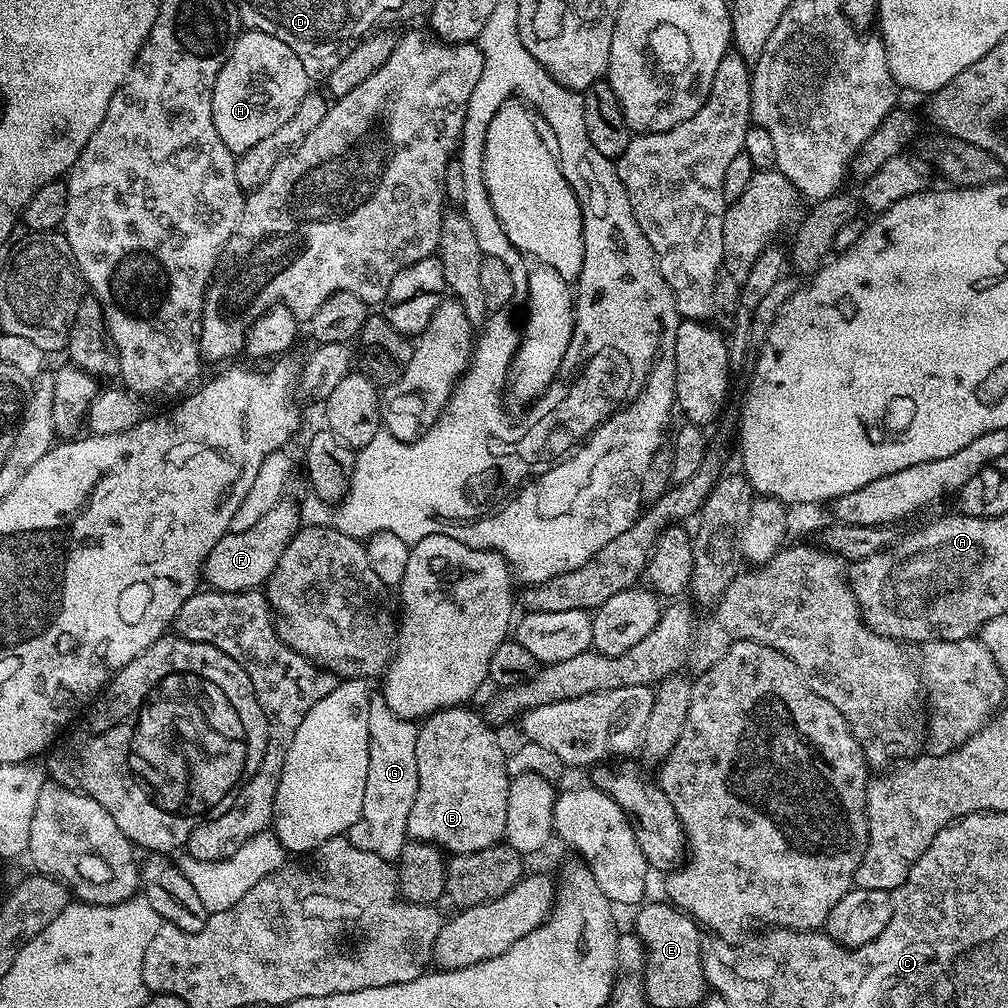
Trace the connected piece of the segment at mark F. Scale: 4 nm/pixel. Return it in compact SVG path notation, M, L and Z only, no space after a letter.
M282 498L270 510L266 510L266 514L262 514L262 518L258 518L250 530L230 530L204 559L202 576L206 584L208 580L207 587L218 592L250 592L267 585L270 574L274 574L278 566L278 558L282 558L286 546L301 527L299 510L288 498Z

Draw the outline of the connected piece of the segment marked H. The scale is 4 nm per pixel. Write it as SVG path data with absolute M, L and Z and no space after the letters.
M241 31L212 91L212 117L218 138L233 154L250 150L294 115L309 90L306 66L298 62L298 54L286 42L265 32Z

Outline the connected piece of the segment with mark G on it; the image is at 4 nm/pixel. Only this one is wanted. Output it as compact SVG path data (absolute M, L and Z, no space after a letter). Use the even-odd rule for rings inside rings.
M373 698L370 702L368 725L370 762L366 770L366 794L362 798L362 814L358 822L348 828L346 838L360 850L370 850L370 854L378 854L378 858L396 862L410 839L410 806L414 806L418 794L417 725L394 714L383 698Z

